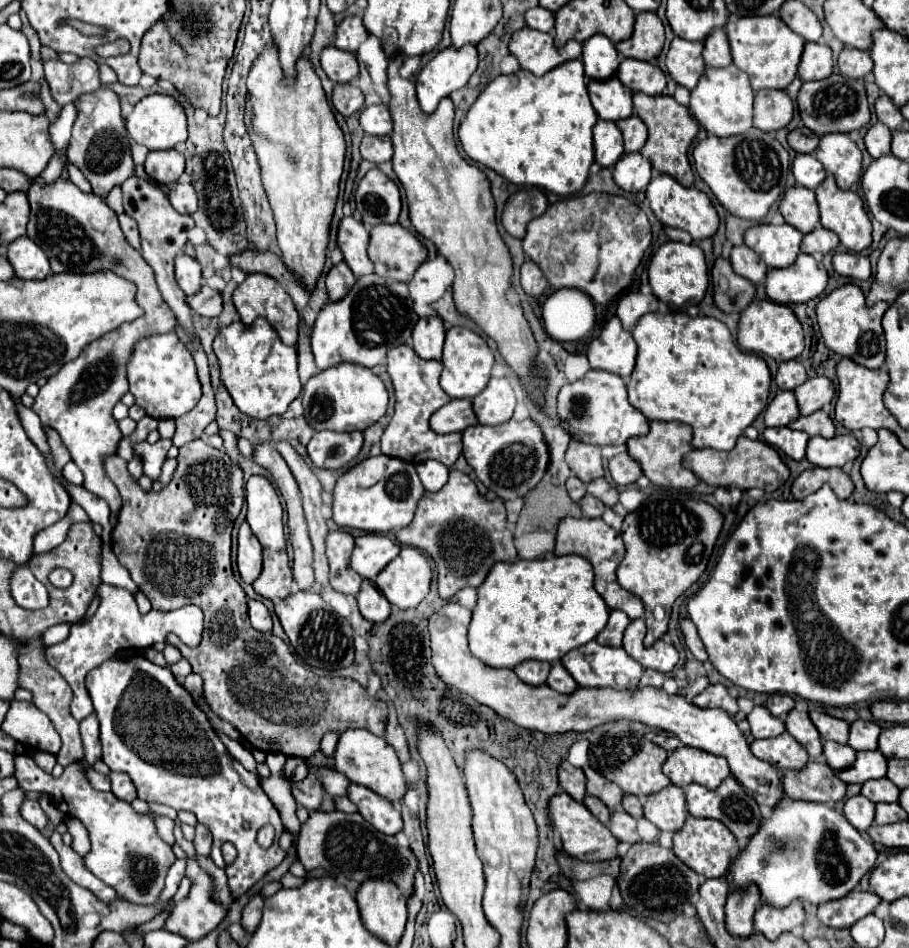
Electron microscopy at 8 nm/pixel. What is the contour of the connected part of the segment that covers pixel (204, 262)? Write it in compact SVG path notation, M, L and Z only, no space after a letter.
M205 243L205 245L197 247L197 261L199 261L201 269L203 269L203 279L209 279L215 273L215 269L213 269L213 255L215 255L215 251L213 251L211 245Z

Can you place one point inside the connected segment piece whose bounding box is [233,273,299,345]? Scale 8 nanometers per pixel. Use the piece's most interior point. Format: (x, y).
(259, 295)

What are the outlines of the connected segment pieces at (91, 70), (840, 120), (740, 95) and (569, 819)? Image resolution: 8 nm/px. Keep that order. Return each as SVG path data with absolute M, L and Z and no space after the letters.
M83 57L73 65L67 65L63 61L45 61L43 67L51 95L59 107L65 107L79 95L97 91L101 87L99 65L89 57Z
M833 73L821 81L803 83L803 87L799 89L797 105L799 105L799 113L801 113L805 127L811 129L813 133L817 133L819 137L829 135L829 133L839 133L839 131L849 133L853 129L863 129L871 121L865 85L857 79L841 75L841 73Z
M735 65L723 69L707 69L691 91L689 109L707 133L715 137L733 137L753 127L753 89L749 77Z
M557 793L549 799L547 805L547 813L549 813L549 821L551 827L555 831L559 831L561 841L563 841L563 851L569 853L571 857L579 859L579 861L605 861L615 857L615 847L617 847L617 839L611 835L611 831L601 825L583 803L577 803L575 799L571 799L567 793Z

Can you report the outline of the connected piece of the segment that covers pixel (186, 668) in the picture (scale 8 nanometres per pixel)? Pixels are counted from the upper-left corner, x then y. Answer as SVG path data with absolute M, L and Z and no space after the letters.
M182 658L171 666L171 671L178 680L181 680L192 672L192 667L186 659Z

